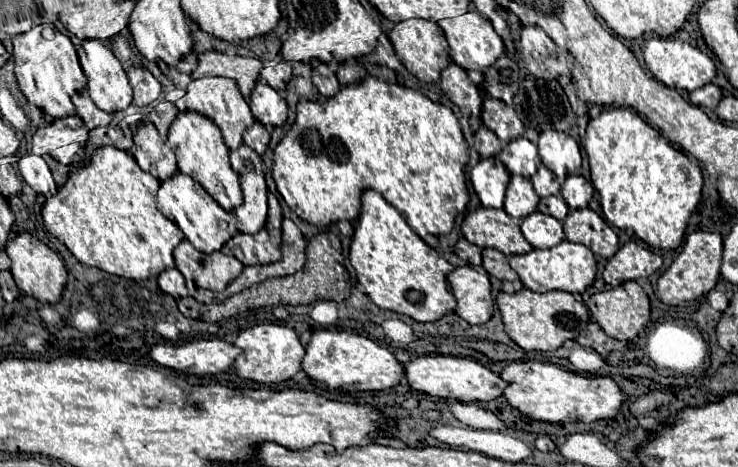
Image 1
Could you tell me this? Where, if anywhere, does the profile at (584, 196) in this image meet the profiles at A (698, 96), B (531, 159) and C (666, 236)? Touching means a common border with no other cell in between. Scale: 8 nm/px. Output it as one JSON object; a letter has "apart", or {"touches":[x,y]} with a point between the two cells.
{"A":"apart","B":"apart","C":{"touches":[593,187]}}

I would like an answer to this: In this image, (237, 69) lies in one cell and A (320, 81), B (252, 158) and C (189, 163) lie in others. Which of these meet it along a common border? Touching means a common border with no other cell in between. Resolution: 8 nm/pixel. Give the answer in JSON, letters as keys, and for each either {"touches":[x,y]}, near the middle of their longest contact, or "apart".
{"A":"apart","B":"apart","C":"apart"}

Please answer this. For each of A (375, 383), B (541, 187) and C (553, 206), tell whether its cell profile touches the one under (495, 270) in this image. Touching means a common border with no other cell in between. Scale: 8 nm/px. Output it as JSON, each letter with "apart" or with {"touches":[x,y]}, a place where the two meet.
{"A":"apart","B":"apart","C":"apart"}

